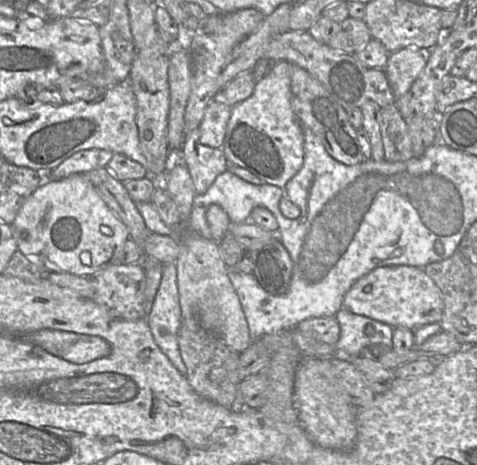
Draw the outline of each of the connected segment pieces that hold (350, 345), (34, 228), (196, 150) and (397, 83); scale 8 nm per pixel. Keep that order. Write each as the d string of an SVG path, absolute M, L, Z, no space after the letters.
M342 308L334 316L340 326L338 341L334 344L337 356L352 358L366 347L391 347L394 328L369 317L353 314Z
M83 173L49 181L40 185L22 204L11 224L18 251L33 263L42 264L53 272L77 276L93 276L112 264L116 249L130 239L127 227L100 197Z
M197 129L185 134L180 150L193 180L196 195L205 193L216 177L227 171L229 162L223 150L200 143Z
M404 48L390 53L384 72L387 76L389 85L396 98L404 95L411 88L414 81L418 78L421 71L427 64L429 55L421 53L420 49Z

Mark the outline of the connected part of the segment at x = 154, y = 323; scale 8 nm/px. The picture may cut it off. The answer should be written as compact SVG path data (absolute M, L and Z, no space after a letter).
M175 261L165 264L159 288L145 320L157 346L174 367L185 375L186 367L178 345L178 332L183 317L179 302Z

